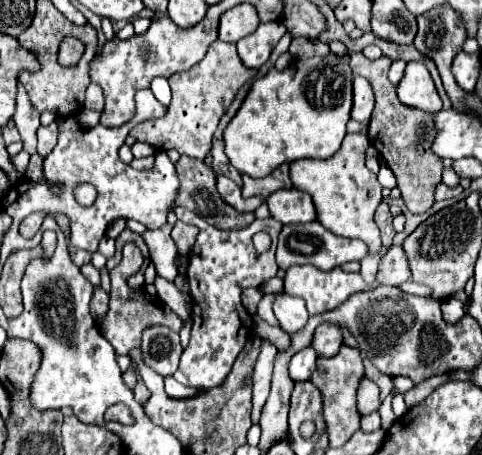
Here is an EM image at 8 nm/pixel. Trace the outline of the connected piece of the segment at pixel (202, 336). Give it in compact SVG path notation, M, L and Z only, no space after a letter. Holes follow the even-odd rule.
M176 206L174 214L178 216L178 220L200 228L196 244L188 254L188 270L186 270L192 296L190 315L192 336L188 348L182 352L180 366L174 372L174 378L184 386L196 386L208 390L220 386L226 380L236 356L242 352L244 344L250 338L252 318L242 306L240 294L244 288L260 288L266 280L276 276L278 266L274 260L274 250L282 224L278 220L268 218L268 220L254 220L244 230L218 230L186 208ZM256 232L268 232L272 238L272 246L264 254L258 254L254 250L252 236Z

